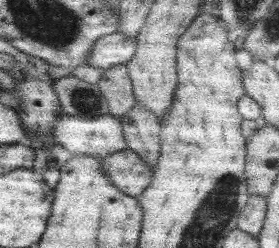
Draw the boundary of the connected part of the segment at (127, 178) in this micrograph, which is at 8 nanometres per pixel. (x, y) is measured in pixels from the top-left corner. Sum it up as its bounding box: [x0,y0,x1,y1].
[101,148,153,200]

